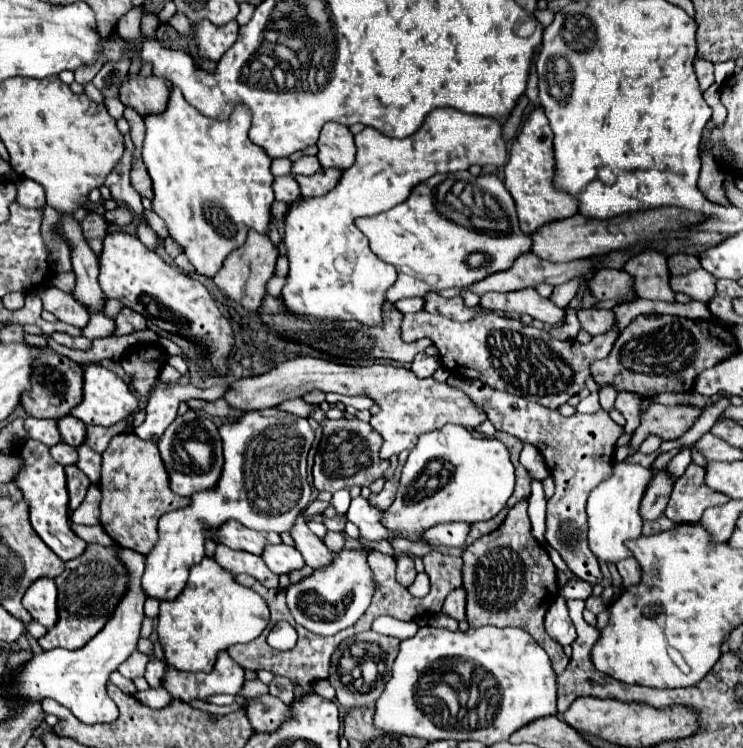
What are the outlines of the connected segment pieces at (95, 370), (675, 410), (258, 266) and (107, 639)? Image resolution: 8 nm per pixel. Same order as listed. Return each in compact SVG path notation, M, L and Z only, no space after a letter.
M89 364L83 370L83 400L71 410L71 414L85 424L111 426L119 420L125 420L129 414L133 414L137 406L139 406L139 400L131 394L129 386L113 370L101 364Z
M651 404L641 414L641 424L633 432L629 448L635 452L649 434L655 434L663 440L677 440L691 428L691 424L699 414L701 414L701 408L693 408L693 406Z
M251 230L251 234L247 236L247 242L239 248L233 250L227 256L227 262L223 262L223 268L219 270L219 274L213 276L213 282L237 304L241 304L245 310L249 312L257 312L263 296L265 296L265 284L267 280L273 276L273 268L277 262L277 248L273 246L273 242L269 240L269 236L263 234L255 234L255 230Z
M117 548L117 558L125 566L125 572L127 572L127 592L117 602L103 630L95 634L87 642L87 646L83 646L81 650L55 648L55 650L33 656L27 662L27 666L19 670L15 678L11 680L13 694L27 698L27 700L39 700L39 702L43 698L53 698L65 708L69 708L85 724L113 722L117 718L117 706L107 696L107 680L109 680L109 674L117 670L117 666L137 648L139 628L145 616L143 604L147 600L147 594L141 586L141 576L145 570L145 556L129 548Z

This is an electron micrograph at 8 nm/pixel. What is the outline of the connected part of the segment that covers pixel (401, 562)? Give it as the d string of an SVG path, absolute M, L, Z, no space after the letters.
M397 554L397 580L403 584L403 586L409 586L417 574L415 566L413 566L413 560L407 556L407 554Z

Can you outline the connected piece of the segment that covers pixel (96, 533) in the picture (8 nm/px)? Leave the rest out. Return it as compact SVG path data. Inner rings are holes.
M69 522L69 524L71 524L71 530L79 538L83 538L87 544L101 544L101 546L113 544L113 540L105 534L103 526L99 526L99 524L95 524L95 526L81 526L81 524L73 524L73 522Z

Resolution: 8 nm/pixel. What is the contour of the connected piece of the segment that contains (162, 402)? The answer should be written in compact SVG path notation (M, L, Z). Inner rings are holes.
M169 384L169 386L155 386L155 392L149 396L147 404L147 416L141 426L135 428L135 434L143 440L157 440L165 432L165 428L173 422L177 416L177 408L181 400L189 400L195 396L195 386L181 386L181 384Z

